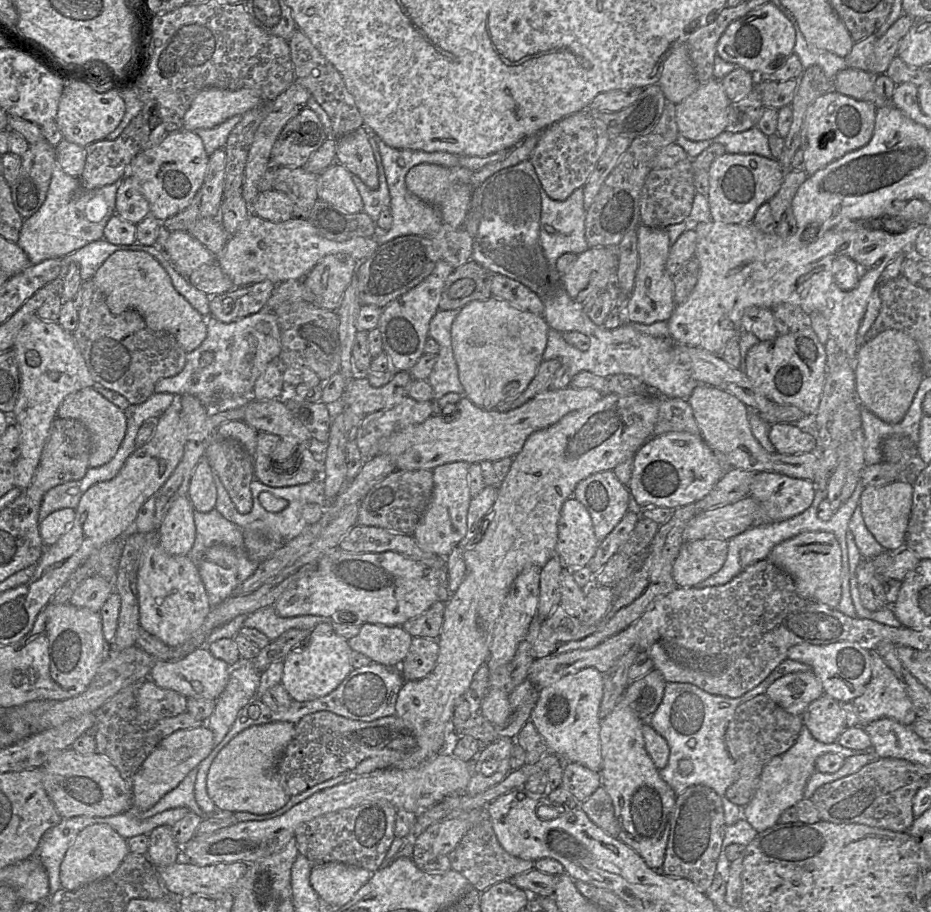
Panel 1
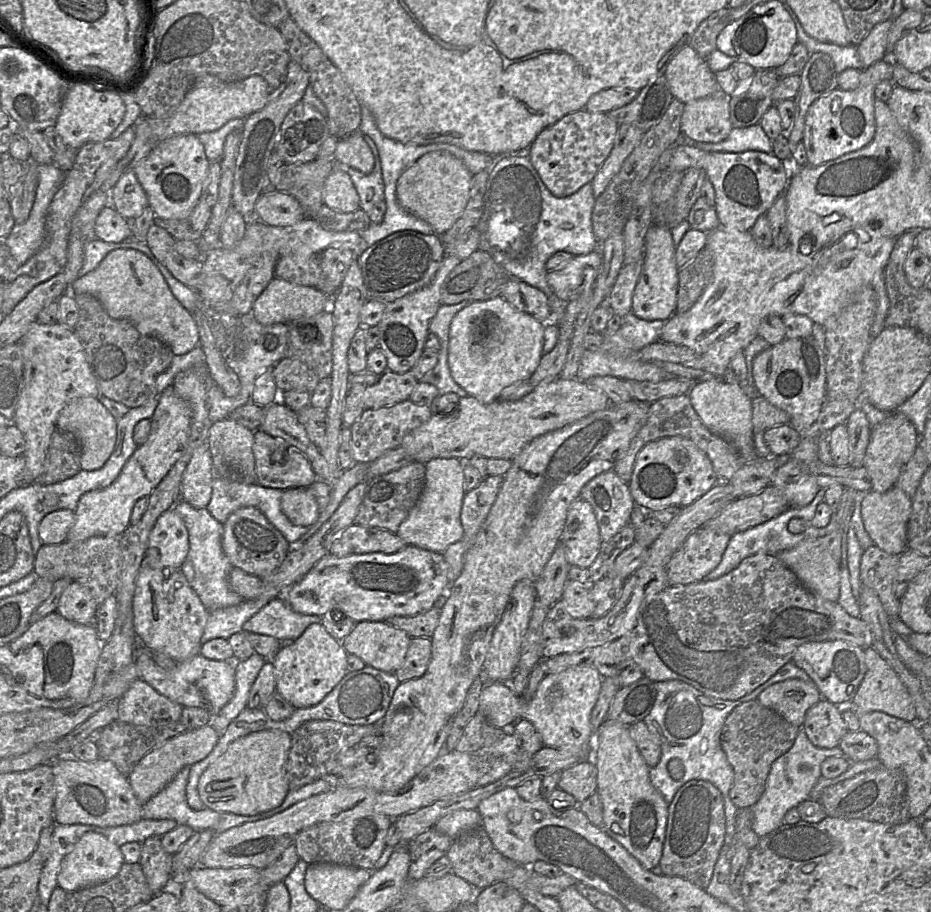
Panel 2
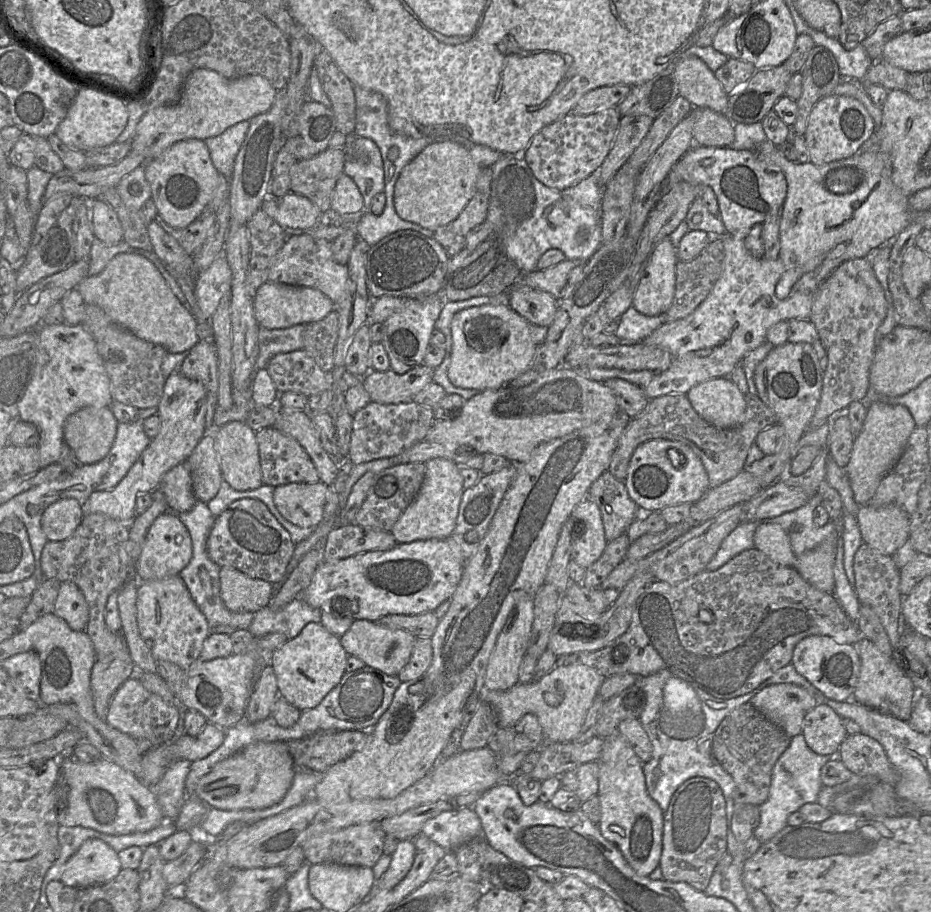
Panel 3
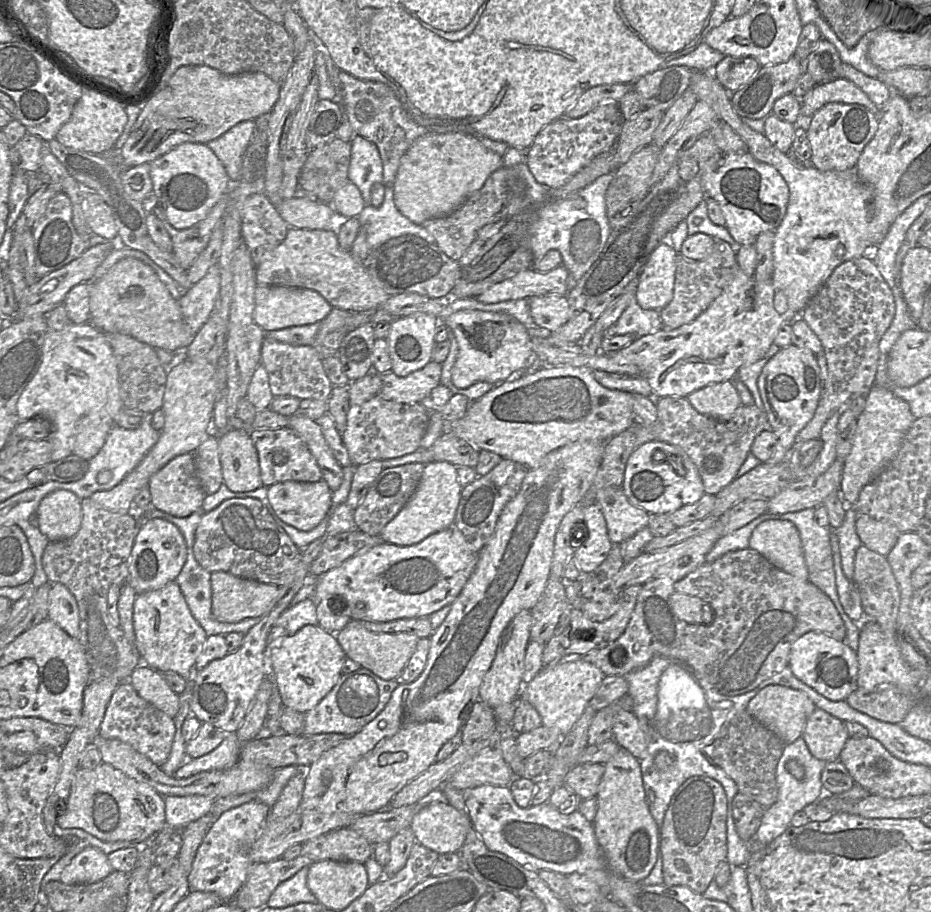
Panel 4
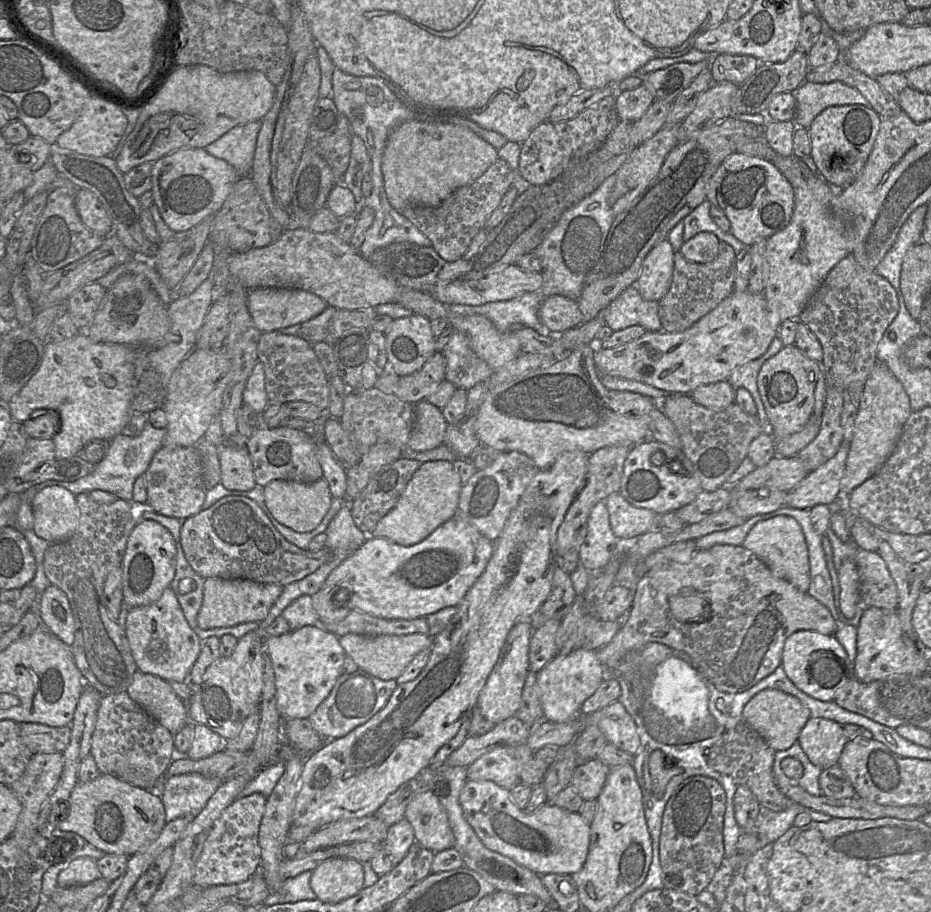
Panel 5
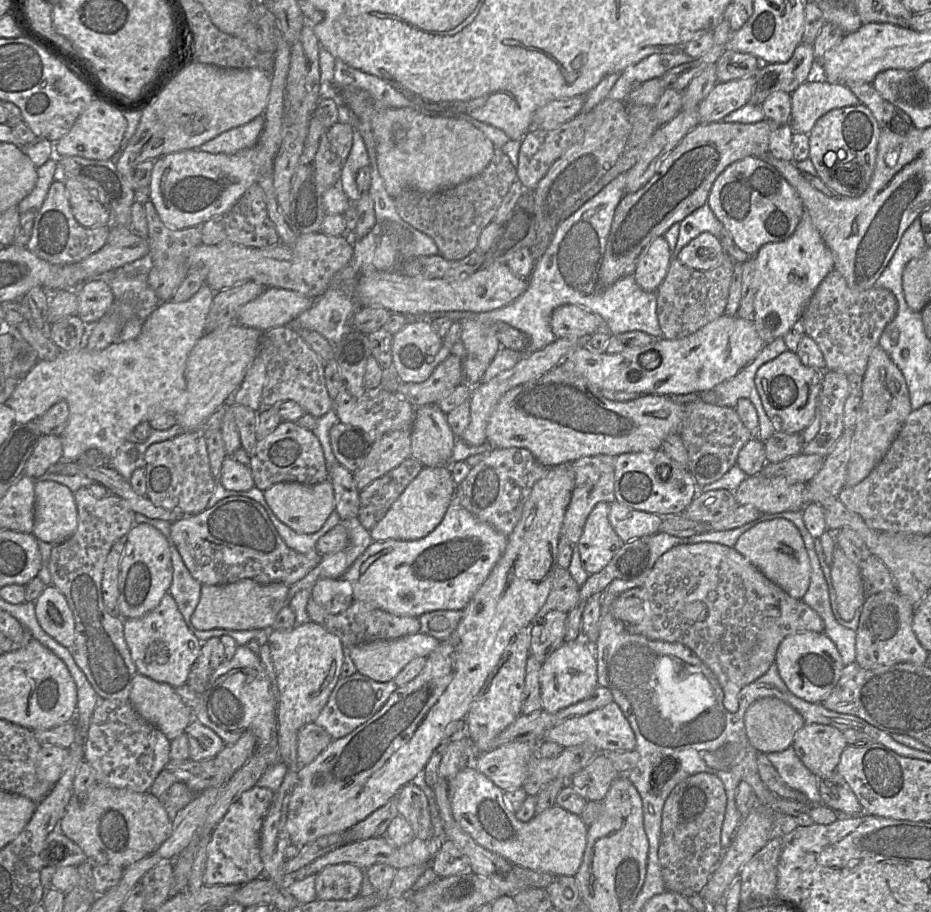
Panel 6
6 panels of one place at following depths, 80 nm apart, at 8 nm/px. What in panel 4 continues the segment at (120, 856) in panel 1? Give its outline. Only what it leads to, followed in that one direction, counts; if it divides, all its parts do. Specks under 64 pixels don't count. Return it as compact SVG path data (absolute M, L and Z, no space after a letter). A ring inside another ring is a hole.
M88 847L63 869L60 881L64 884L92 884L113 871L106 854L97 848Z

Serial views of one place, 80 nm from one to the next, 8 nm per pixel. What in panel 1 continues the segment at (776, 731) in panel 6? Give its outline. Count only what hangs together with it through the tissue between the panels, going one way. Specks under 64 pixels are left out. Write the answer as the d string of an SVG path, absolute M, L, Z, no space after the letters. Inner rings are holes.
M812 670L786 674L775 680L765 694L790 714L801 716L807 706L824 694Z

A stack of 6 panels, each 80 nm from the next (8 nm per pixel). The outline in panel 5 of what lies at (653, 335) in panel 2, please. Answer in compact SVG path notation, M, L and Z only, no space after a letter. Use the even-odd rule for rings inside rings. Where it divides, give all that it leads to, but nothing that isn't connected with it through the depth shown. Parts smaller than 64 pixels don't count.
M635 285L630 286L614 299L599 315L604 325L613 332L631 326L641 326L647 332L661 332L659 302L647 301Z

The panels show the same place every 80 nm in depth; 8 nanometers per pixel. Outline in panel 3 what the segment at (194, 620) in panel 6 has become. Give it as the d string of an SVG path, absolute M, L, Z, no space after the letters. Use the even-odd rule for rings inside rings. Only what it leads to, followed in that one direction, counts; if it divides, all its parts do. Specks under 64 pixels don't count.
M233 567L220 569L221 599L232 612L256 613L268 606L275 590L271 583L251 578Z

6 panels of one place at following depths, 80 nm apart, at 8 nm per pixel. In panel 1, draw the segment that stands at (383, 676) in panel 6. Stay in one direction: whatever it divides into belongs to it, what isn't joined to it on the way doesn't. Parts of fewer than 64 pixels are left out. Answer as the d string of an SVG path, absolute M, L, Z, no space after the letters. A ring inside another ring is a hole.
M363 623L359 633L348 640L348 645L351 650L367 656L372 663L377 663L388 668L396 668L399 667L406 657L412 638L402 626Z

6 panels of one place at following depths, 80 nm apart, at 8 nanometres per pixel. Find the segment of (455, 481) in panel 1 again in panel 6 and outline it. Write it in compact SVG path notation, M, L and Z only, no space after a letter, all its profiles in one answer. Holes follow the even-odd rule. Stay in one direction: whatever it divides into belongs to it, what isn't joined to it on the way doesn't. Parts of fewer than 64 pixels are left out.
M450 466L424 467L391 505L385 516L369 531L373 541L388 539L413 541L431 533L443 520L453 499L457 484Z

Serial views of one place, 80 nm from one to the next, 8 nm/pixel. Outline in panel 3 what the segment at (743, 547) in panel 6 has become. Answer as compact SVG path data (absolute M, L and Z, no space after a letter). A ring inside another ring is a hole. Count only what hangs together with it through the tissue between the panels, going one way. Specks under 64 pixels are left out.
M778 524L759 525L754 534L754 548L781 566L793 567L796 560L789 535Z

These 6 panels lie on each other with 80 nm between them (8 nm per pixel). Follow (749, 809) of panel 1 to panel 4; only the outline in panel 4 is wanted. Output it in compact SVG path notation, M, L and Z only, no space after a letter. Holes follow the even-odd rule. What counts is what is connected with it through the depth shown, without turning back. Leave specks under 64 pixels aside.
M802 736L784 747L776 767L777 800L772 806L764 810L761 824L755 833L755 837L761 844L767 846L790 826L792 817L797 812L803 811L805 806L818 802L824 796L821 773L826 764L826 761L819 760L810 753ZM789 760L796 760L804 767L803 779L797 780L786 770L785 764Z

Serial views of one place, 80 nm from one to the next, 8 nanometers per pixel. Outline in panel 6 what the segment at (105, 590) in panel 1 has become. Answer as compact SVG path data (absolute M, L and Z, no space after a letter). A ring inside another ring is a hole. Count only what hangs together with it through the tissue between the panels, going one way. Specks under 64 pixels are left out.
M49 584L36 598L34 605L41 628L58 643L70 648L75 640L75 622L63 593Z

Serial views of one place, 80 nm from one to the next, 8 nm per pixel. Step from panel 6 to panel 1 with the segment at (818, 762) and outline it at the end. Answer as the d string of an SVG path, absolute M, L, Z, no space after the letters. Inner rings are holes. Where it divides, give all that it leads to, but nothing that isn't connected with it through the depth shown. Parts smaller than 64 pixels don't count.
M825 693L807 706L801 718L811 735L825 744L836 742L847 728L841 703Z

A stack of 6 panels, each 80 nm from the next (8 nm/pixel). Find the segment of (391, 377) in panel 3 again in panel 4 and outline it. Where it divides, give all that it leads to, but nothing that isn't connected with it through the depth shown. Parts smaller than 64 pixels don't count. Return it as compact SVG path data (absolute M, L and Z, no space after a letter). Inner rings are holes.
M430 361L405 377L399 377L392 371L381 373L377 395L399 403L421 403L440 384L441 371L442 363Z

